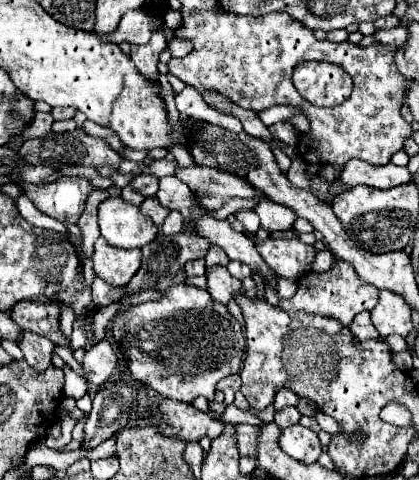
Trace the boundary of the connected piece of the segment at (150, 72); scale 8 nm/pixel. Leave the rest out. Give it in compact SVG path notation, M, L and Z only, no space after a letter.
M153 33L153 39L147 45L133 45L131 47L131 61L135 63L137 71L149 81L149 83L159 83L159 71L157 71L157 61L163 49L167 47L165 39L161 33Z

